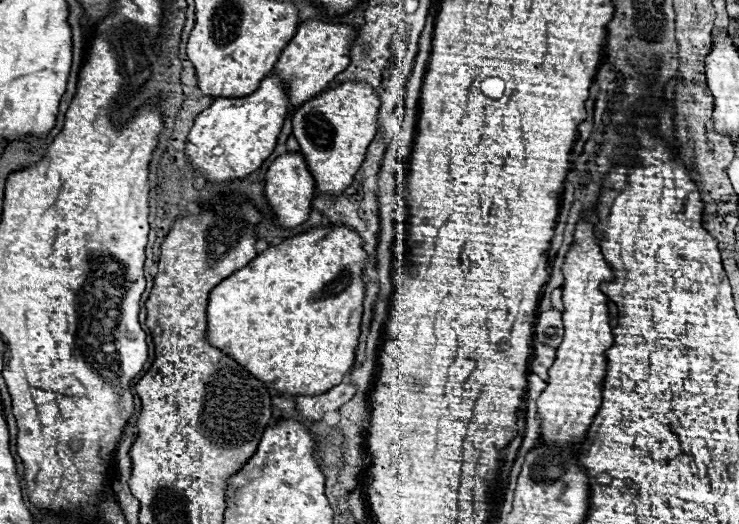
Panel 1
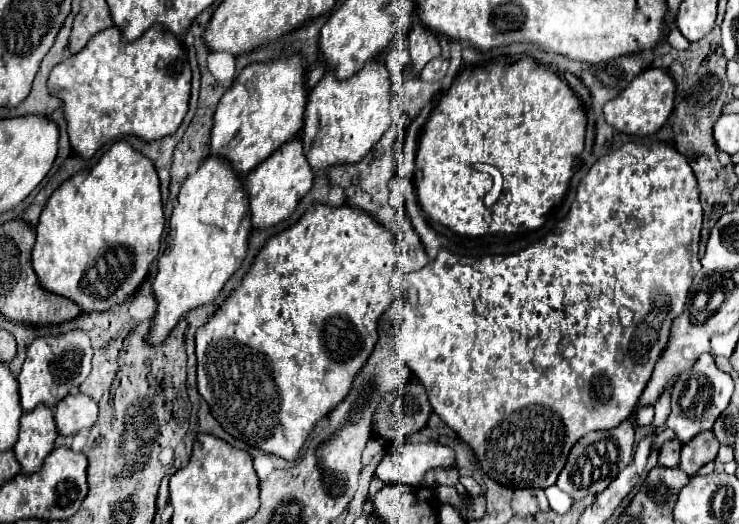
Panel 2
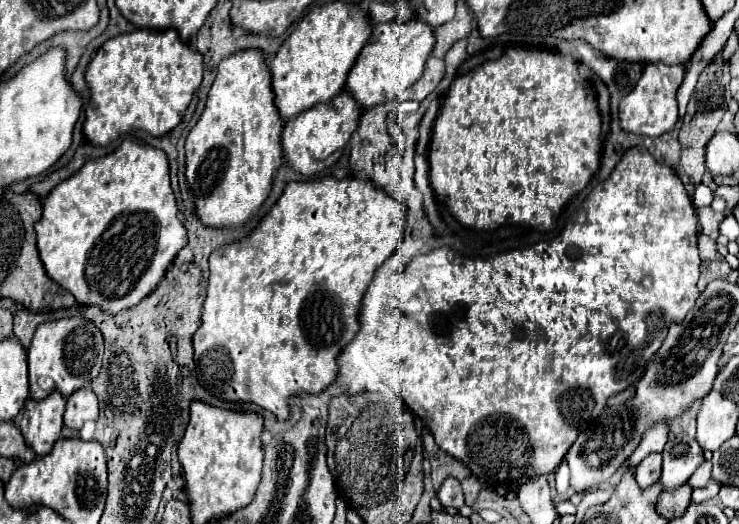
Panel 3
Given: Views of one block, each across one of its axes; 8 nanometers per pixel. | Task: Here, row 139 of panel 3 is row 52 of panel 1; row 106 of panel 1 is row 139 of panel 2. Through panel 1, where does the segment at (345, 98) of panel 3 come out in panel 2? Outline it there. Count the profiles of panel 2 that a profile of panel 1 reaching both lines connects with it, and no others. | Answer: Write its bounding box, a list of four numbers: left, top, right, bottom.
[244,138,314,230]

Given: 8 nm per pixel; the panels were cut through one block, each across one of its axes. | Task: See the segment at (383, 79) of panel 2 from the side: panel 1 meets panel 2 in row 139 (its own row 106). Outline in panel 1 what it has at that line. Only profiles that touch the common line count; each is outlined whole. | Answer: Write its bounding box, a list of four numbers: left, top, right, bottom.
[294,82,380,194]

